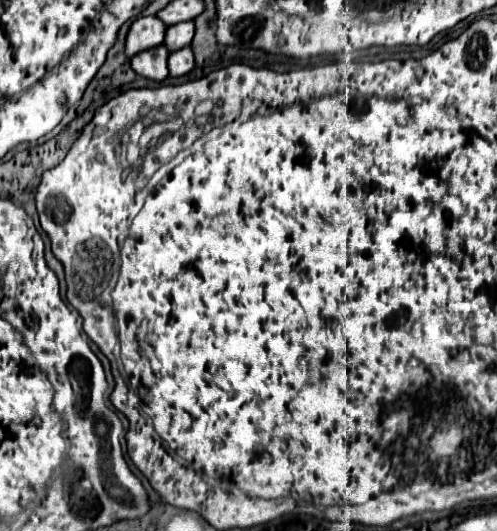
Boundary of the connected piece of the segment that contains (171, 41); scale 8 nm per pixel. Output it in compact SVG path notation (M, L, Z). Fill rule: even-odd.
M192 21L170 25L166 29L166 35L164 35L164 45L168 47L168 51L178 51L192 41L192 35L194 35L194 23Z

